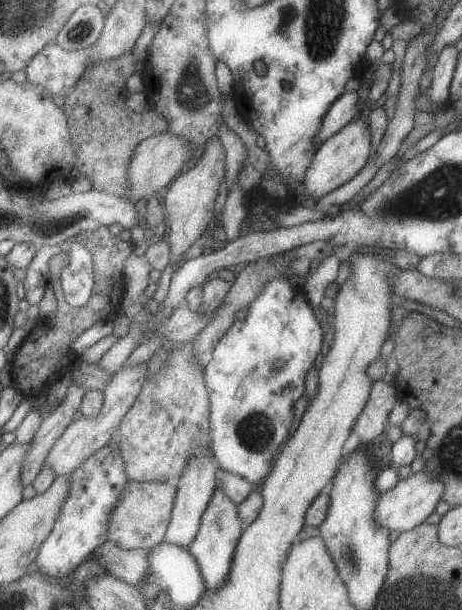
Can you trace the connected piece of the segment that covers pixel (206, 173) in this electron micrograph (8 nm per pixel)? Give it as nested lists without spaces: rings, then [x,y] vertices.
[[[217,135],[209,140],[205,146],[205,154],[200,157],[199,165],[180,174],[169,186],[165,198],[162,199],[166,212],[168,231],[165,239],[171,248],[171,264],[179,267],[186,262],[187,250],[206,234],[215,220],[215,203],[219,196],[219,188],[224,182],[226,174],[226,153],[219,144]]]

